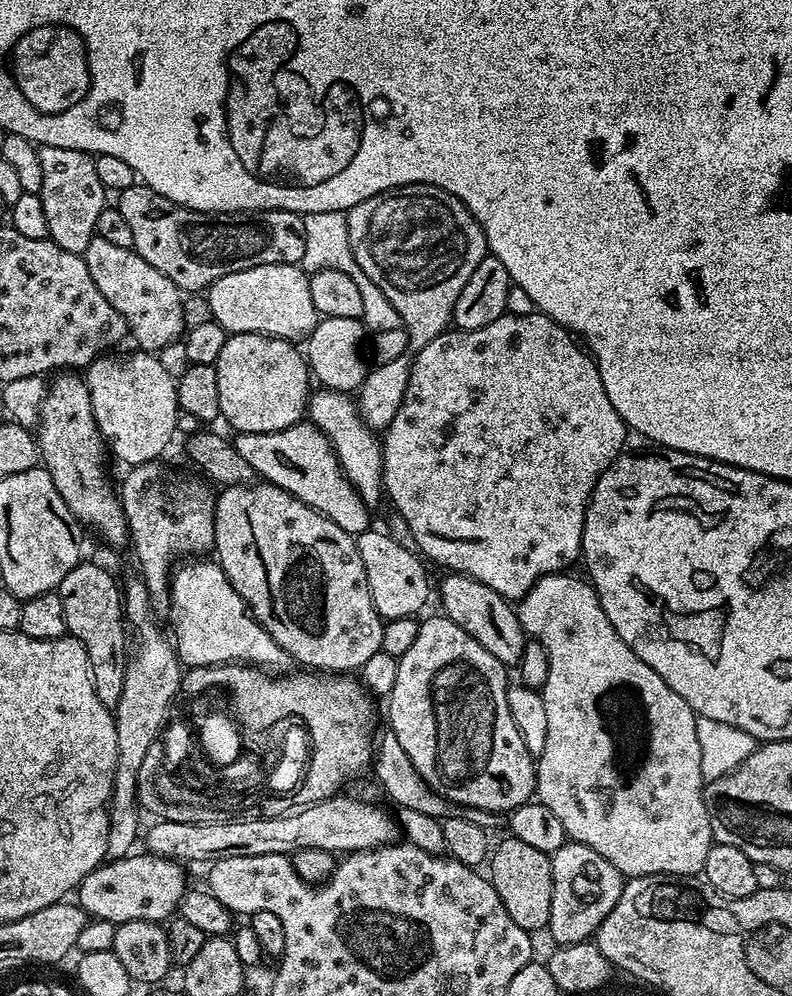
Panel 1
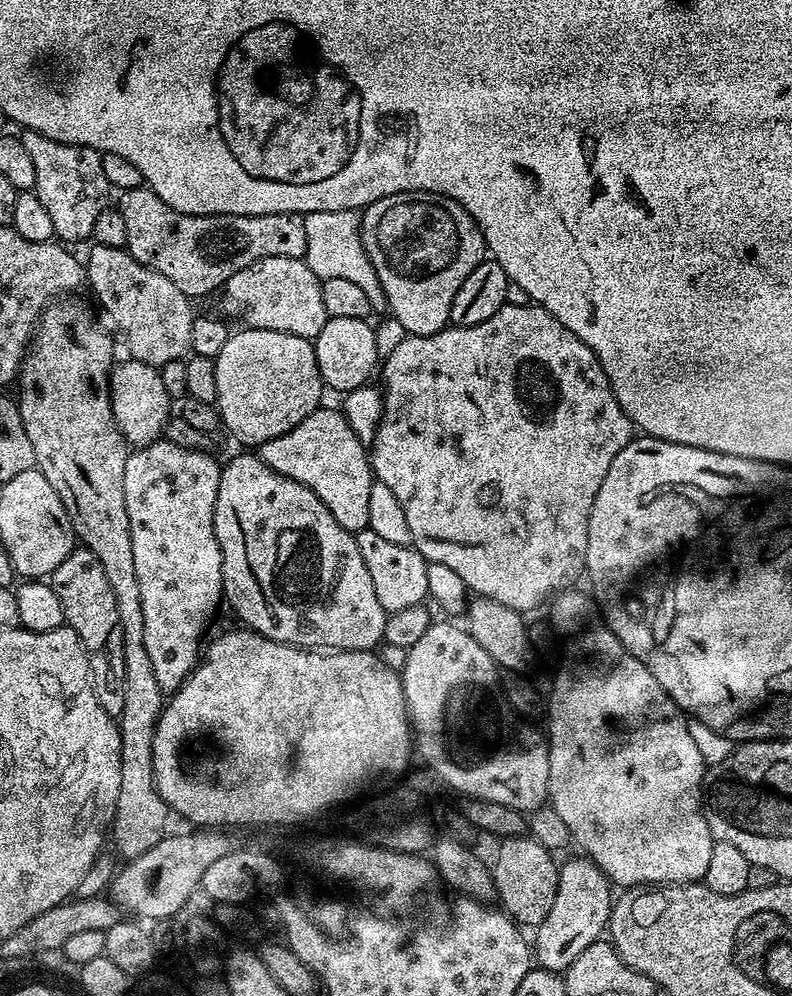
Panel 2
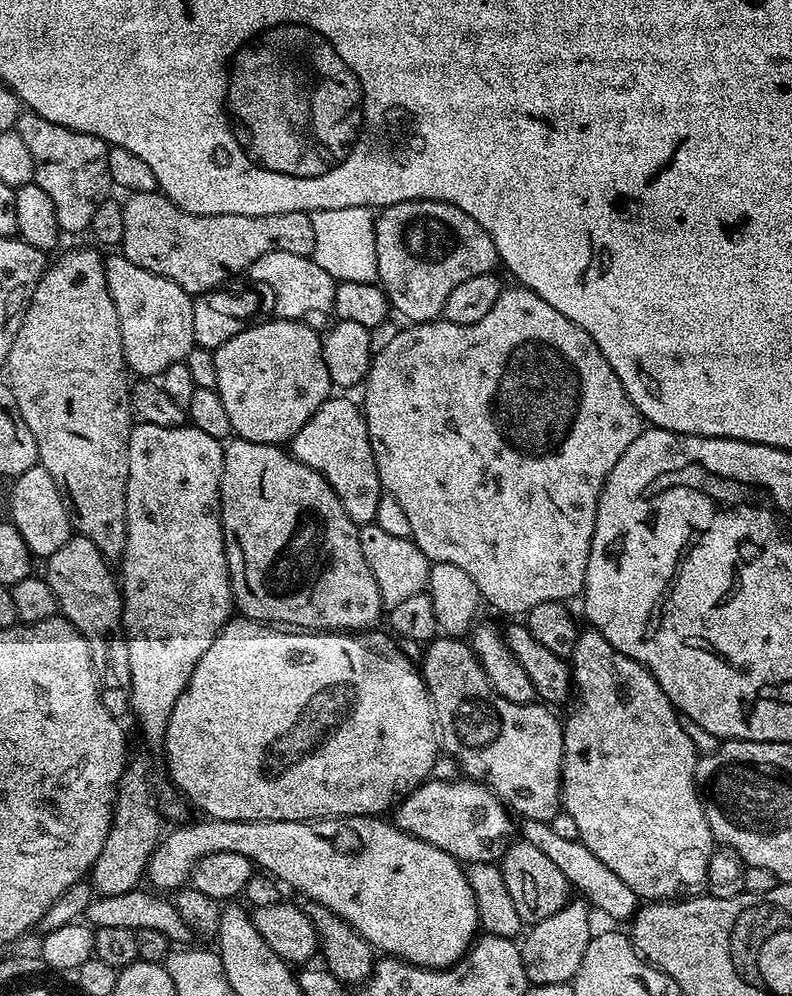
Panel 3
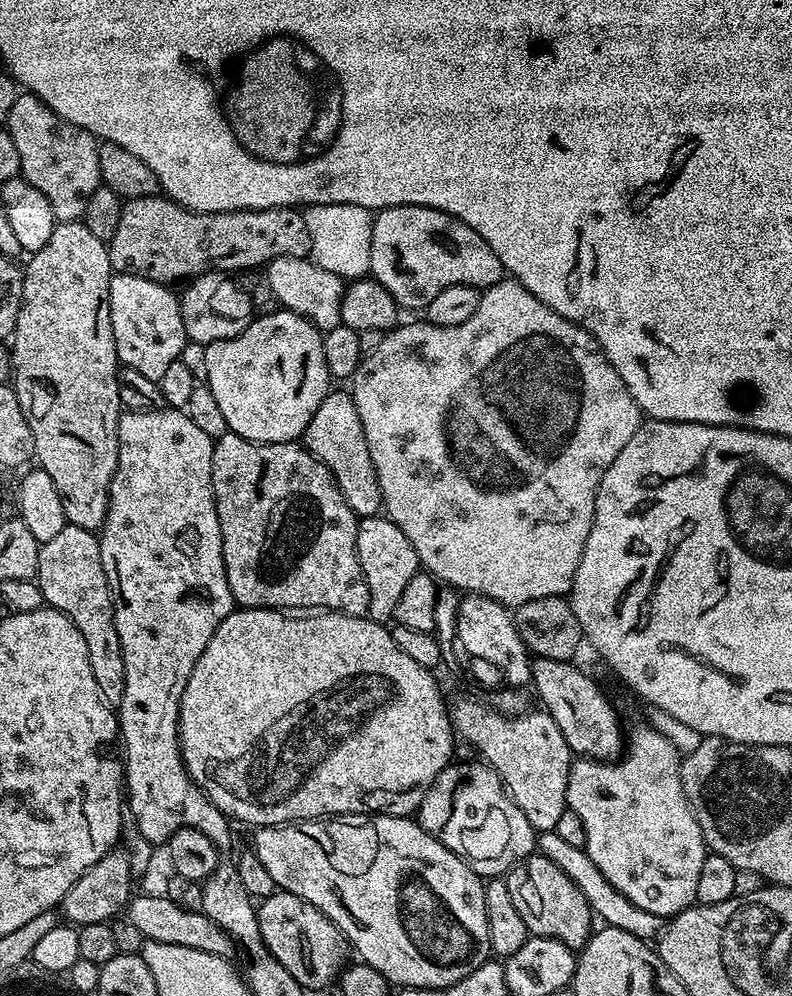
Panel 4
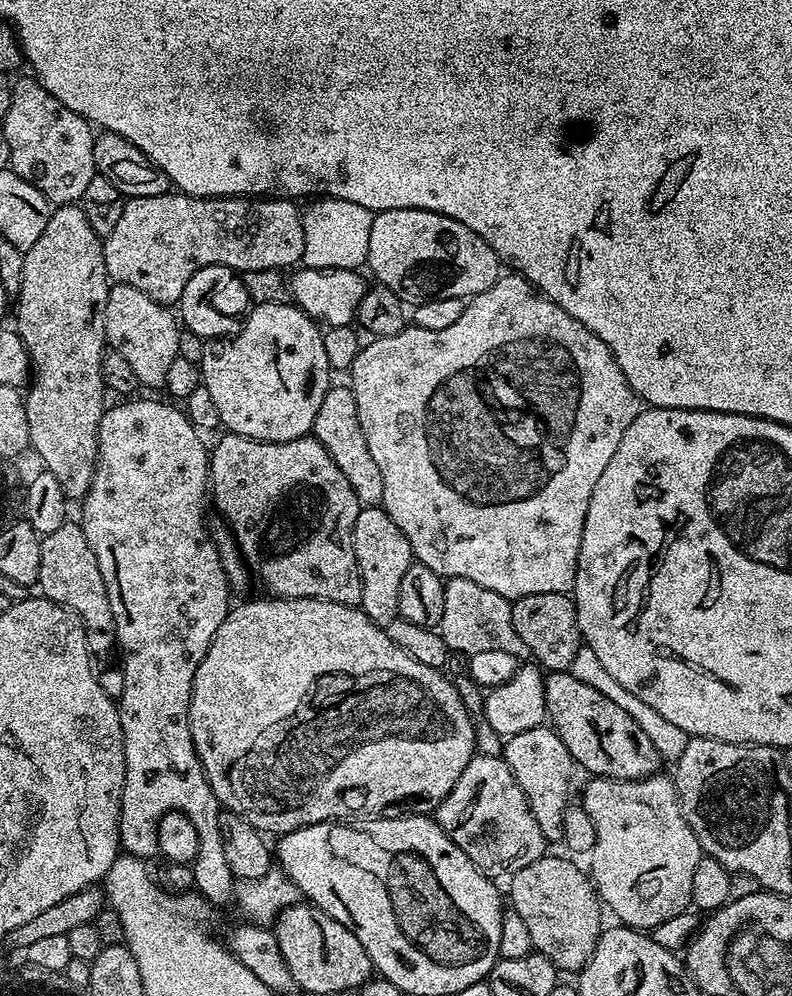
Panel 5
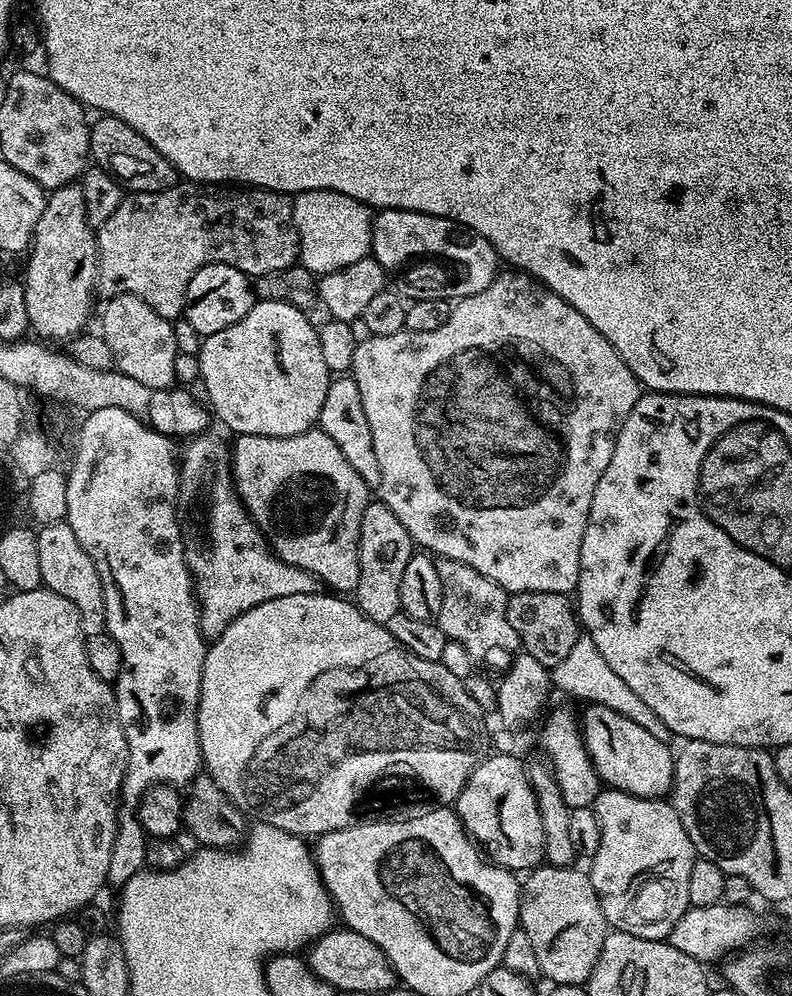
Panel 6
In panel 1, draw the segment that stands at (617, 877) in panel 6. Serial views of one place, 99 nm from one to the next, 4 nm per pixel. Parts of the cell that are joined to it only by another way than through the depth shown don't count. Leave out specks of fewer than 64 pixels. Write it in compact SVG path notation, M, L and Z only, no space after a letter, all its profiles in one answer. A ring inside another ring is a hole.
M557 574L555 576L543 576L524 597L518 602L516 617L520 619L520 625L531 639L537 640L546 650L550 658L550 674L546 674L546 682L542 689L542 695L546 702L546 746L542 754L536 760L536 790L535 799L546 805L557 818L562 821L562 830L566 830L568 840L577 844L590 846L590 850L598 850L610 866L614 866L625 878L634 876L695 876L699 877L706 866L706 854L713 846L712 831L710 830L710 818L704 801L704 789L706 781L702 774L702 750L698 746L698 730L696 729L697 715L692 707L674 694L622 638L610 626L610 618L600 605L600 597L596 595L595 588L587 579L579 580L572 574Z

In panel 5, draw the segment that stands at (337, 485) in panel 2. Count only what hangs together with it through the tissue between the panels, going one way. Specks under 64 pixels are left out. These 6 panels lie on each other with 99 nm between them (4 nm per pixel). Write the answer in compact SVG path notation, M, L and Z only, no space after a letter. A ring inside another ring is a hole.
M329 387L322 398L322 406L318 406L318 414L312 423L311 435L315 436L318 442L322 442L330 458L338 462L338 470L342 470L342 474L346 474L346 482L354 486L354 494L358 494L361 505L383 505L382 473L378 471L378 465L370 455L370 446L366 446L366 434L362 434L362 426L358 422L358 402L354 402L351 387Z

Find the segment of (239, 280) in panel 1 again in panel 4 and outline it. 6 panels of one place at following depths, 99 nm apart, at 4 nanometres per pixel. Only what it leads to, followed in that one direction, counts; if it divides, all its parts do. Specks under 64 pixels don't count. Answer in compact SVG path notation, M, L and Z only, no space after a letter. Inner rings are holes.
M278 258L271 260L266 266L268 272L268 288L276 295L281 309L298 314L308 320L321 333L328 333L341 325L342 294L346 281L338 274L330 274L330 270L322 270L310 258Z

